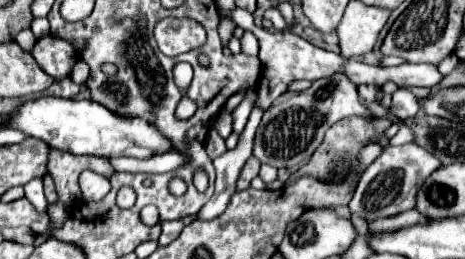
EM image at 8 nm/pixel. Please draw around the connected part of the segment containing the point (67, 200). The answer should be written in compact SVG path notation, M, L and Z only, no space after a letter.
M50 150L50 162L48 162L48 174L54 178L58 200L67 206L71 206L81 200L81 190L78 186L78 176L82 170L94 170L102 176L110 176L114 168L108 164L108 160L94 158L94 156L74 156L70 152Z

